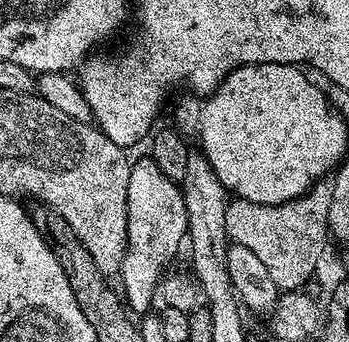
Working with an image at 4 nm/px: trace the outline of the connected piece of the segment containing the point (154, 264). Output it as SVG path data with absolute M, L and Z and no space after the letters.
M145 157L145 159L141 159L132 164L129 169L129 176L127 177L127 241L129 242L129 246L126 250L125 256L123 257L123 265L121 266L121 270L119 272L119 280L121 279L121 287L120 290L123 292L124 302L127 304L128 310L130 312L136 313L145 313L153 307L153 297L155 301L155 296L158 294L159 288L162 286L163 277L161 274L165 271L165 266L168 265L169 262L172 261L173 258L177 255L177 250L180 247L183 247L183 244L187 239L187 232L189 226L187 225L187 205L185 204L185 193L184 190L175 182L171 181L169 177L165 173L163 173L163 169L159 169L159 165L155 165L155 161L151 157Z

